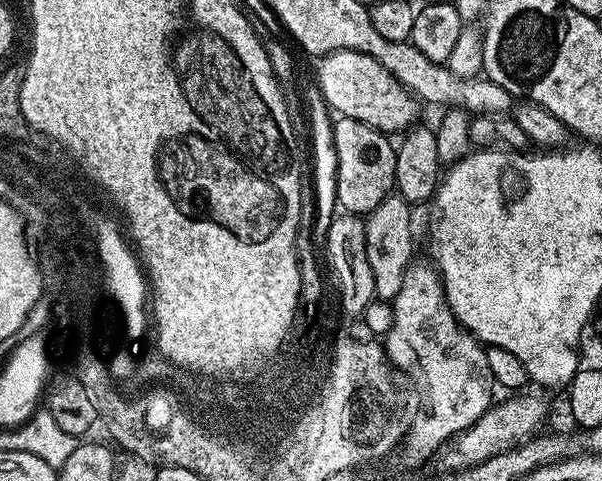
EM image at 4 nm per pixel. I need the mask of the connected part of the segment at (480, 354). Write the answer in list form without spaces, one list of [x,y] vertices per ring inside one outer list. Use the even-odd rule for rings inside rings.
[[[413,263],[404,276],[404,281],[399,290],[396,291],[392,305],[392,325],[389,326],[382,343],[385,352],[388,353],[389,361],[397,369],[400,368],[416,383],[420,396],[424,399],[424,420],[409,427],[406,439],[402,444],[402,453],[408,460],[420,464],[423,460],[431,461],[436,451],[453,436],[474,426],[482,414],[491,408],[494,403],[492,388],[494,381],[490,374],[490,362],[486,362],[486,348],[472,333],[456,321],[456,316],[450,310],[448,299],[444,293],[444,283],[440,280],[440,273],[436,271],[431,263]]]

